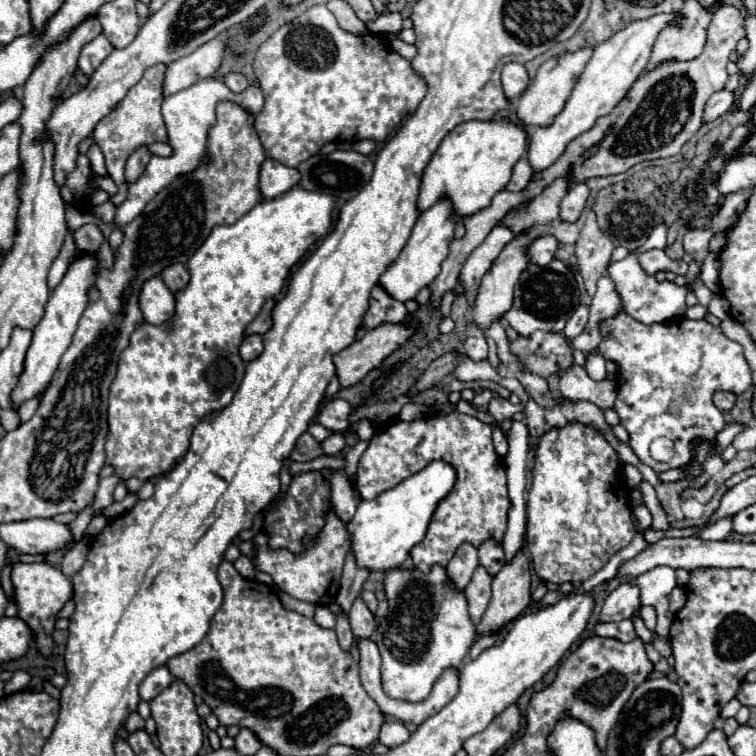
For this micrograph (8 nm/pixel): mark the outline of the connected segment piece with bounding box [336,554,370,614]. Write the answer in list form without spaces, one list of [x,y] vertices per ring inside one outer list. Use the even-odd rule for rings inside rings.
[[[352,554],[346,556],[344,572],[342,572],[342,582],[340,582],[340,590],[338,590],[338,596],[336,596],[336,604],[342,608],[342,614],[348,614],[354,598],[360,596],[362,584],[366,582],[368,574],[370,574],[368,570],[356,566]]]

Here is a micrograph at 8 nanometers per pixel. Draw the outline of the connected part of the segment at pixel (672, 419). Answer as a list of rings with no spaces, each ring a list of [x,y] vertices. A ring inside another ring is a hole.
[[[618,312],[616,316],[616,320],[612,316],[600,322],[600,332],[604,334],[604,340],[600,342],[598,352],[606,360],[614,360],[618,366],[620,380],[614,410],[620,416],[620,424],[630,432],[630,448],[638,454],[638,458],[644,464],[652,466],[658,474],[670,468],[686,466],[694,458],[692,444],[712,440],[724,428],[722,412],[712,402],[714,392],[732,390],[732,394],[742,394],[752,386],[752,370],[744,358],[744,348],[738,342],[726,338],[718,326],[712,326],[706,320],[680,318],[680,322],[660,322],[646,326],[630,318],[626,312]],[[658,436],[674,440],[676,456],[666,464],[656,462],[648,452],[650,442]]]

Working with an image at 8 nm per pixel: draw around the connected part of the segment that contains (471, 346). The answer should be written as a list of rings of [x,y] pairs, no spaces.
[[[482,334],[476,336],[468,336],[464,340],[464,354],[470,360],[484,360],[488,356],[488,346],[486,346],[486,338]]]

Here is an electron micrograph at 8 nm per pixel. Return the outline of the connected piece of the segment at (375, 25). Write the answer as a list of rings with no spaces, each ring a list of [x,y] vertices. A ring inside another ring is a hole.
[[[400,12],[383,13],[376,20],[367,23],[368,30],[374,33],[391,33],[401,31],[403,18]]]

